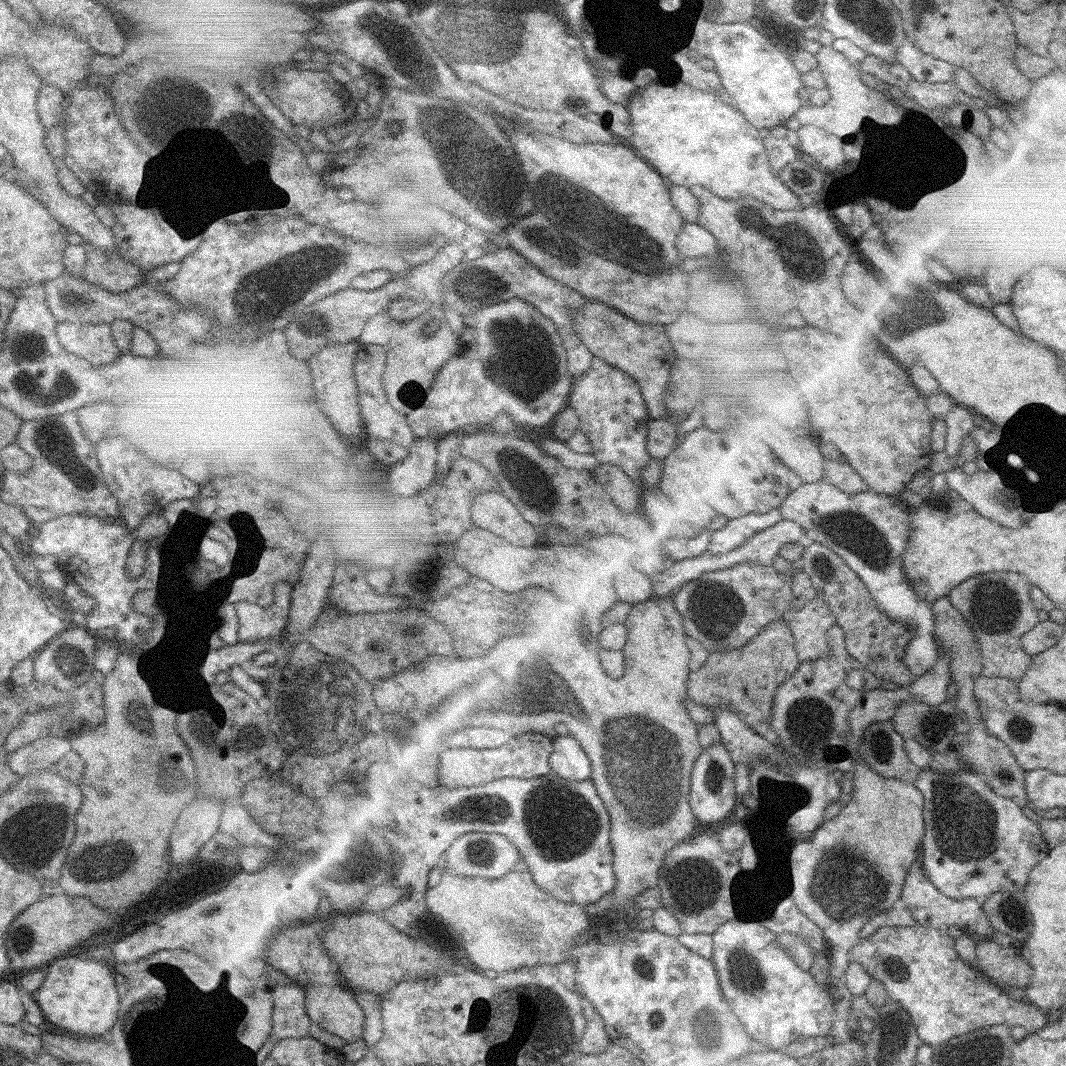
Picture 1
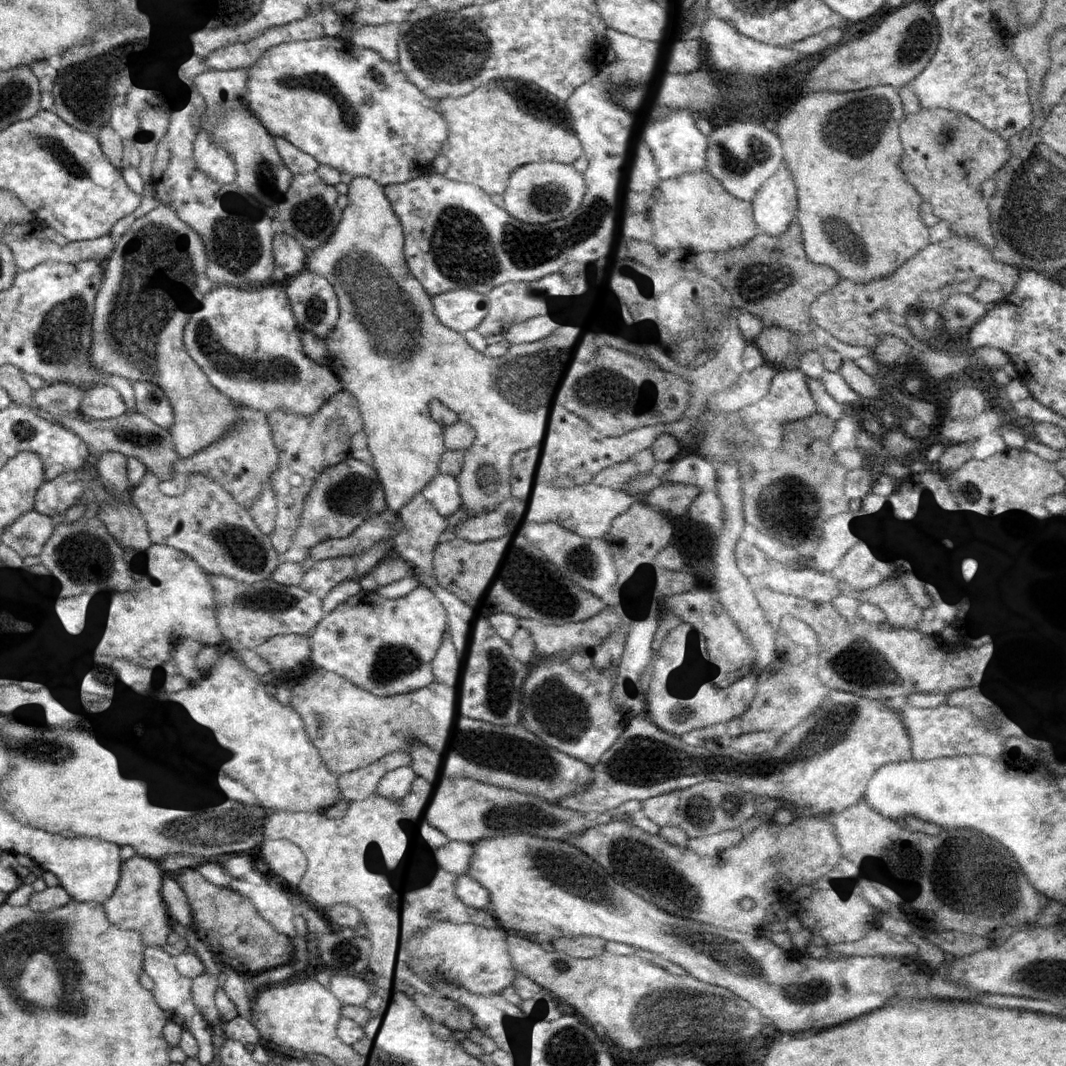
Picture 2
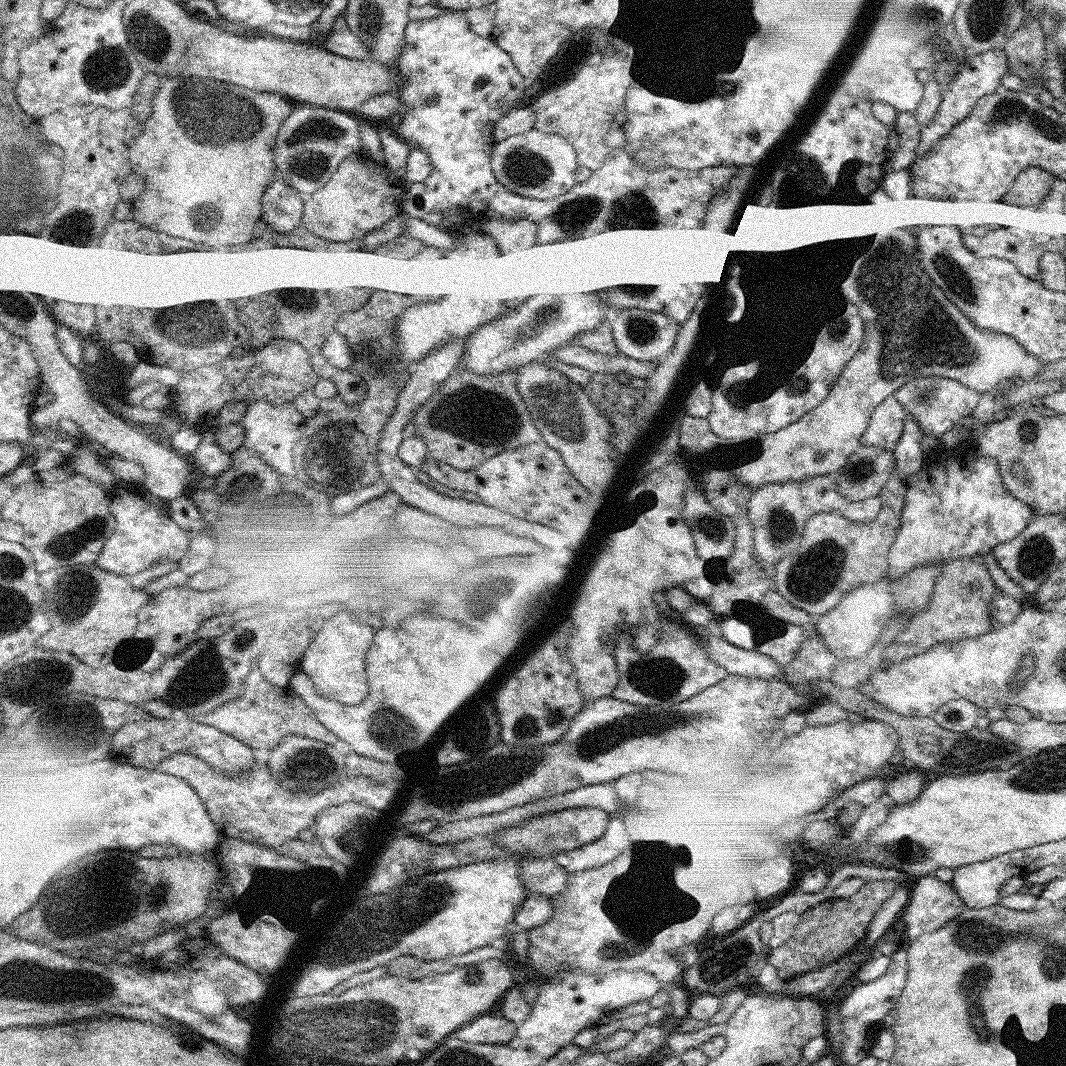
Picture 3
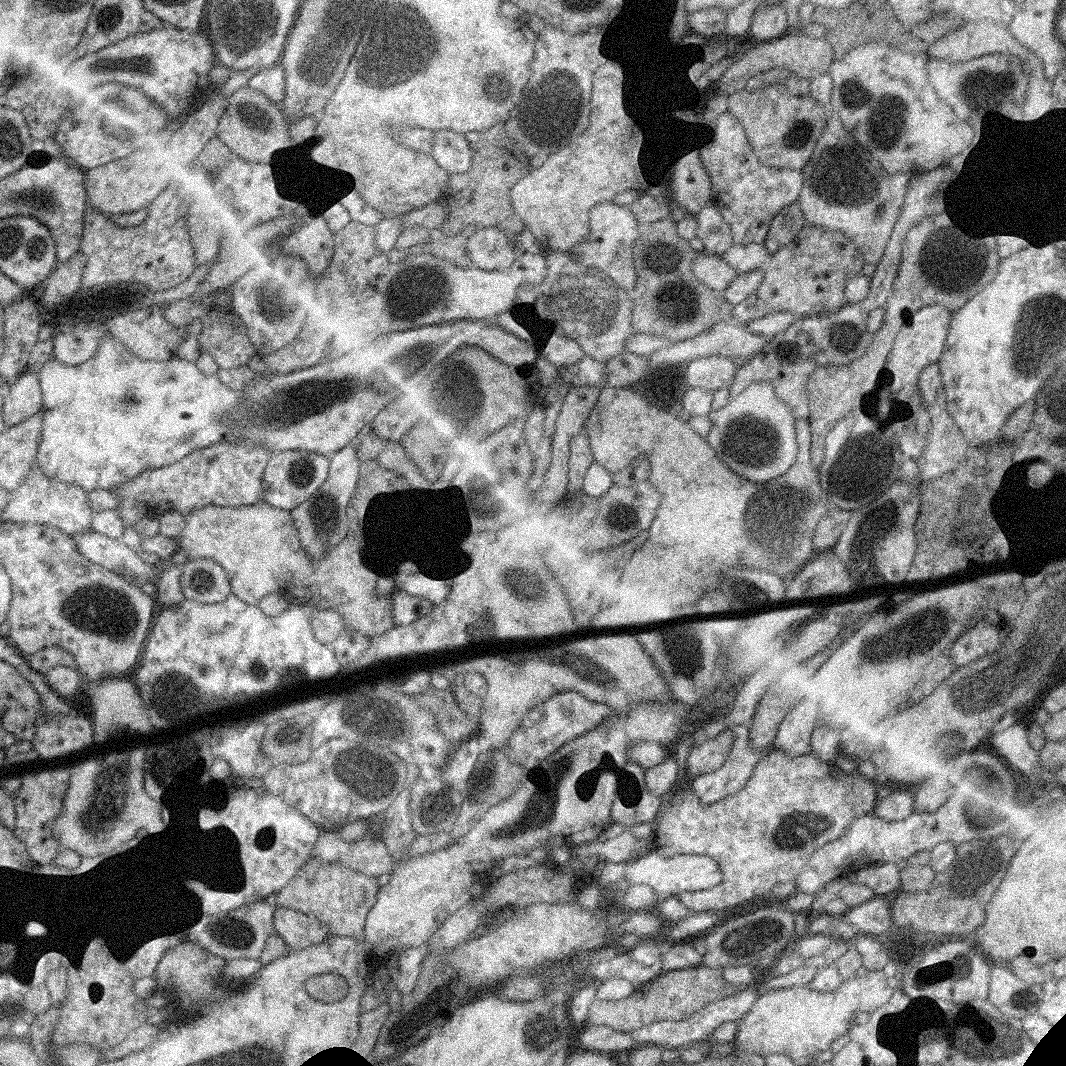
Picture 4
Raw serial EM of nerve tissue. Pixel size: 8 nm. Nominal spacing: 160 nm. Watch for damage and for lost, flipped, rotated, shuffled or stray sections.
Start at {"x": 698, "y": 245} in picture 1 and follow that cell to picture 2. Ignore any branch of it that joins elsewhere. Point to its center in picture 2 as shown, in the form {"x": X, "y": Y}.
{"x": 456, "y": 857}

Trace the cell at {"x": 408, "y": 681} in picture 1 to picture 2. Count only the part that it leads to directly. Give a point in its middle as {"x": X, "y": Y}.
{"x": 394, "y": 355}

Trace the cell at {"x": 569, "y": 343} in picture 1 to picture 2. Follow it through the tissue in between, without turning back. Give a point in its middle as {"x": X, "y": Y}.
{"x": 822, "y": 763}

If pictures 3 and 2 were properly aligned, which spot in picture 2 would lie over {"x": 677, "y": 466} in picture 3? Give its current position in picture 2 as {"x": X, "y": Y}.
{"x": 364, "y": 451}

